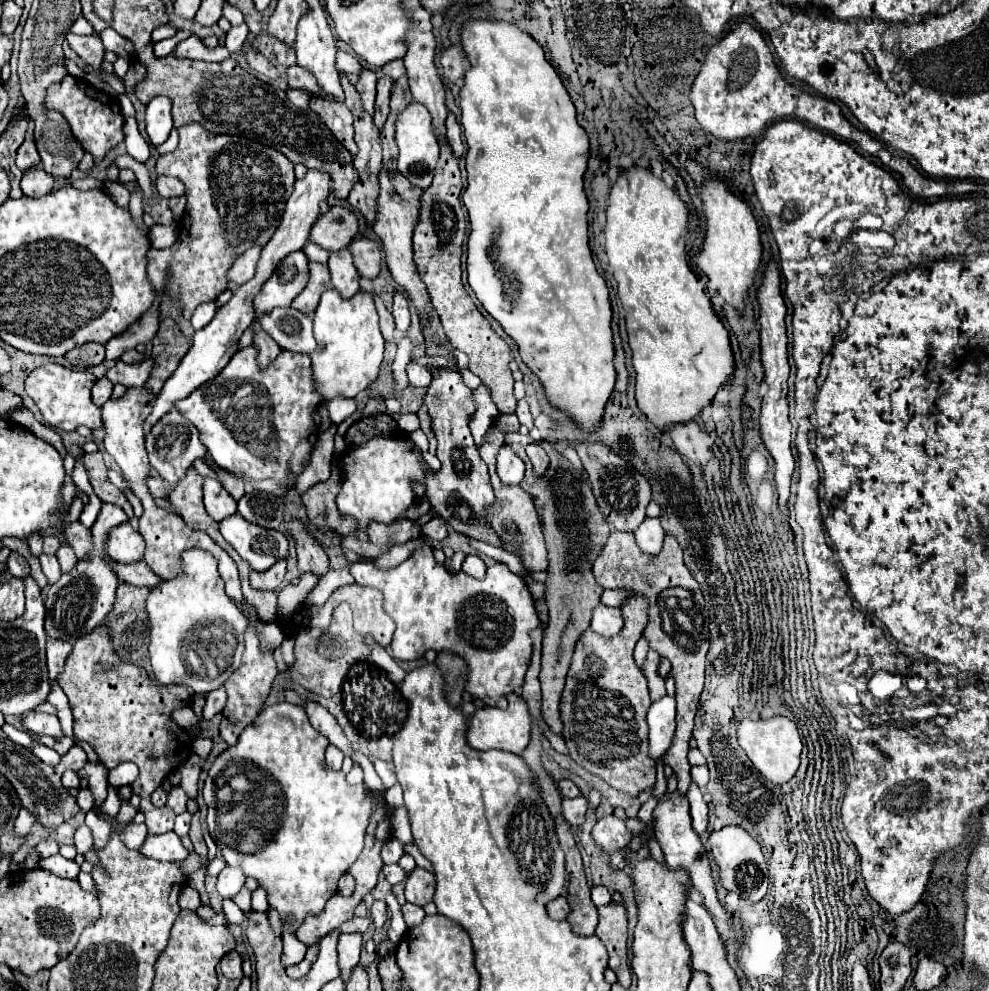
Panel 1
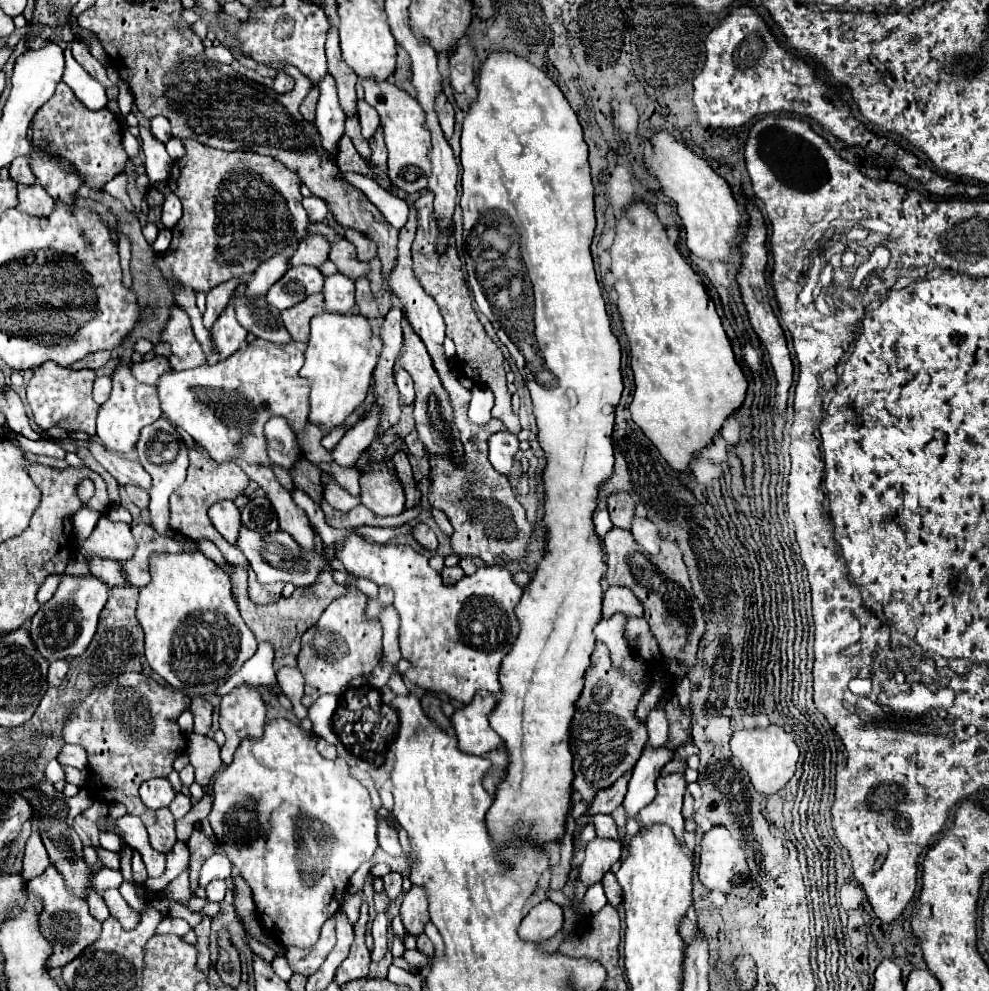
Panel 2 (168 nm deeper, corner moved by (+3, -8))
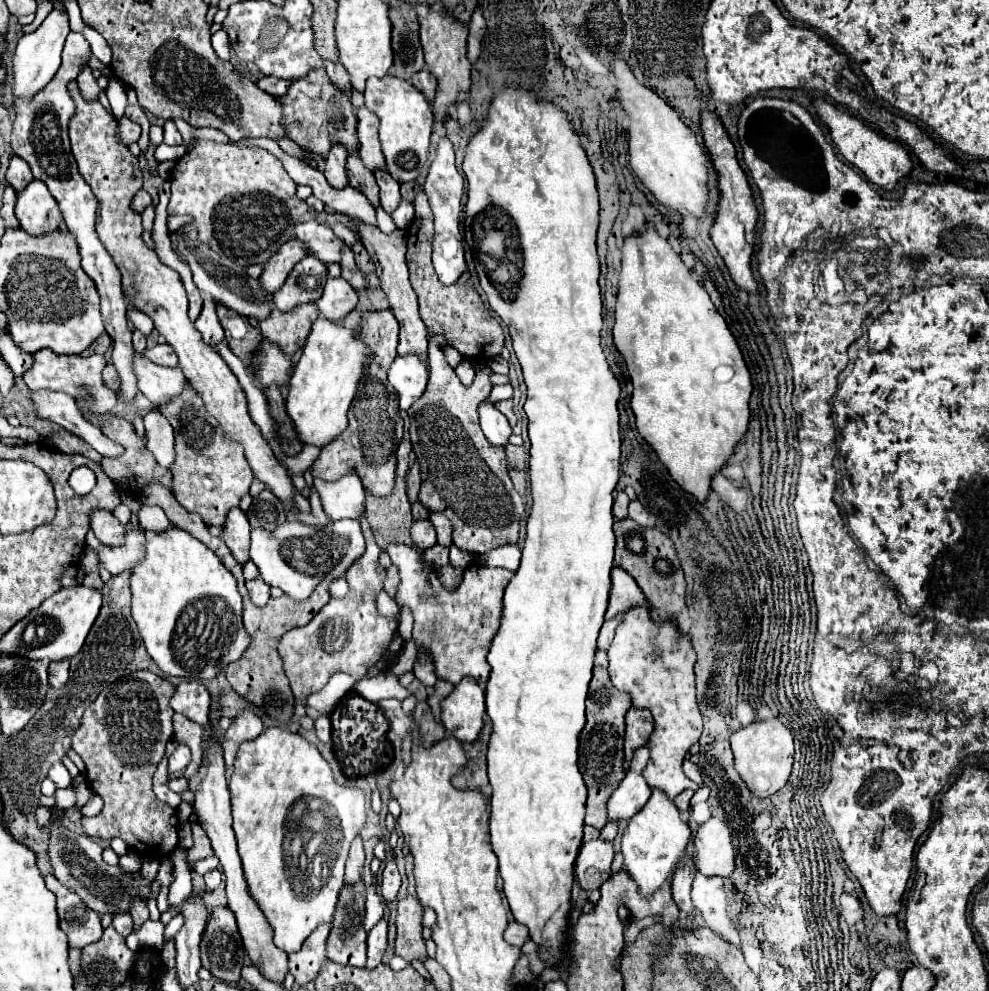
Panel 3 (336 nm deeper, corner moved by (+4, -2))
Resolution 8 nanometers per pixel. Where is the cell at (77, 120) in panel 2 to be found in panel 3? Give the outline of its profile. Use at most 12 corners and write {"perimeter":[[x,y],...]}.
{"perimeter":[[69,83],[73,157],[123,295],[175,349],[207,411],[287,509],[293,483],[245,393],[187,315],[179,273],[141,233],[137,157]]}

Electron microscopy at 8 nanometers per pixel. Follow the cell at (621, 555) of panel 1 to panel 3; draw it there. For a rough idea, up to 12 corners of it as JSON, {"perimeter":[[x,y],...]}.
{"perimeter":[[615,521],[615,565],[669,617],[685,607],[671,539]]}

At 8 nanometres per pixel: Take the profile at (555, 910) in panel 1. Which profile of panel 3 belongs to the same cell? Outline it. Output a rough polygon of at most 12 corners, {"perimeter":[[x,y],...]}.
{"perimeter":[[511,921],[503,939],[515,947],[529,941],[525,925]]}

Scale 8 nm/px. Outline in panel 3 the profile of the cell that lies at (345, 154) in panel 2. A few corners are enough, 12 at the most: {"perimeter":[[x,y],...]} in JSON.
{"perimeter":[[359,155],[347,157],[349,185],[379,207],[375,175],[365,169]]}

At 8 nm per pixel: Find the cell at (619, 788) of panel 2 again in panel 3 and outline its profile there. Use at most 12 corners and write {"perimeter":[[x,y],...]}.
{"perimeter":[[647,709],[625,715],[625,769],[633,751],[647,743],[653,719]]}

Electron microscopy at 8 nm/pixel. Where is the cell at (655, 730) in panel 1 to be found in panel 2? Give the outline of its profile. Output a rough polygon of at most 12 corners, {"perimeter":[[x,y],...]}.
{"perimeter":[[646,745],[632,769],[624,809],[630,817],[656,797],[672,749]]}

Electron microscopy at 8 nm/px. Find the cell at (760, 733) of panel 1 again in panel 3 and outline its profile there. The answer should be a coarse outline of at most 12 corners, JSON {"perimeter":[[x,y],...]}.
{"perimeter":[[779,721],[731,735],[735,769],[753,797],[777,793],[793,765]]}

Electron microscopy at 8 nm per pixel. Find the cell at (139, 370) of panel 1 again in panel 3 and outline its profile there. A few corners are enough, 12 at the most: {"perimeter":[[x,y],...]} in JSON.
{"perimeter":[[157,345],[143,355],[163,367],[179,365],[173,347]]}

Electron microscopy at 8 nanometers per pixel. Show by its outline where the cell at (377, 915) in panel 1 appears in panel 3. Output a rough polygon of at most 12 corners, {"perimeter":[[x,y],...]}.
{"perimeter":[[387,921],[367,935],[367,967],[381,963],[387,949]]}

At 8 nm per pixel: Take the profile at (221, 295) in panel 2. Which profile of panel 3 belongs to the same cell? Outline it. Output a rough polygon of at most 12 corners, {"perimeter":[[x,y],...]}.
{"perimeter":[[205,299],[195,327],[217,349],[223,327],[217,319],[213,299]]}

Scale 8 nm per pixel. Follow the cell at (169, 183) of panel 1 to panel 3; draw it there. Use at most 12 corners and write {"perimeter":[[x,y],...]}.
{"perimeter":[[145,189],[137,191],[131,203],[135,213],[143,213],[151,205],[151,195]]}

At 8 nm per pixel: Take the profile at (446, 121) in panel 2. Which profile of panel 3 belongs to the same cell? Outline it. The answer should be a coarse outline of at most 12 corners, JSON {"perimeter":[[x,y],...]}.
{"perimeter":[[417,71],[411,83],[429,99],[435,97],[437,79],[429,71]]}

